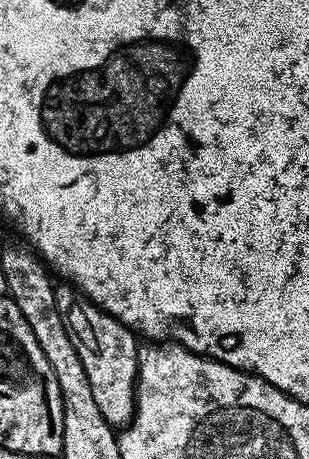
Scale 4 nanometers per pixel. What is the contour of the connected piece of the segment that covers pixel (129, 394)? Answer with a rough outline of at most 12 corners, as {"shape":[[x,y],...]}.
{"shape":[[56,288],[108,424],[136,415],[137,333],[79,288]]}

